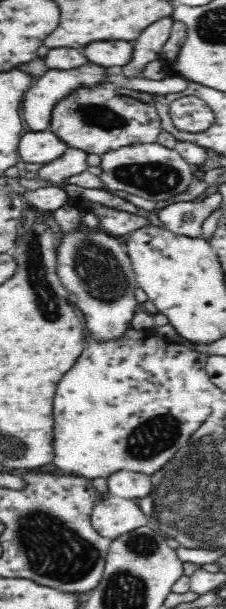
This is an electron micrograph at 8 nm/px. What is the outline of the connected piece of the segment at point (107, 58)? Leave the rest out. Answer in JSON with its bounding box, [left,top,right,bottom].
[82,40,133,71]

